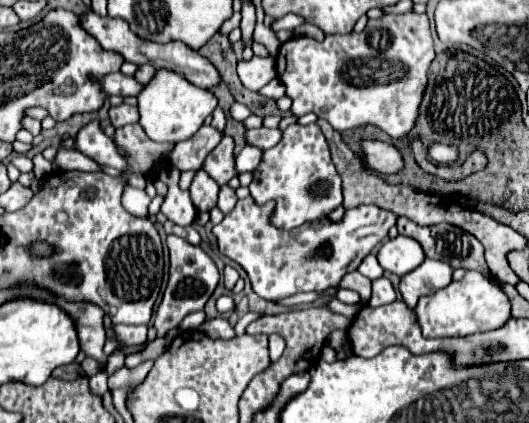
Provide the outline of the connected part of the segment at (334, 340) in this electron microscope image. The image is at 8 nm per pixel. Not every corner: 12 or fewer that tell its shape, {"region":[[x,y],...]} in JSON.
{"region":[[335,330],[327,340],[337,352],[337,358],[345,358],[343,347],[346,332]]}

